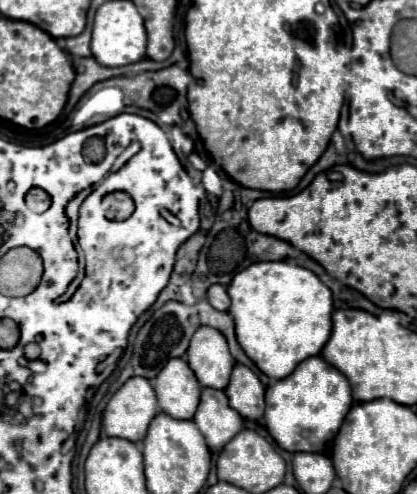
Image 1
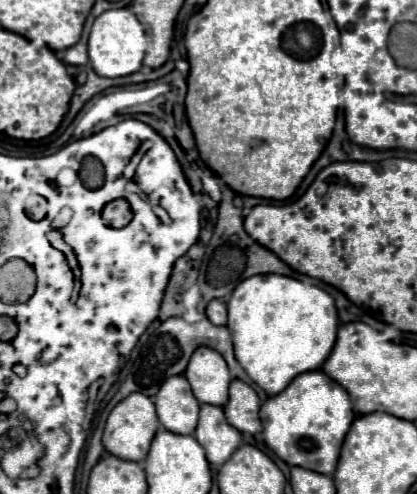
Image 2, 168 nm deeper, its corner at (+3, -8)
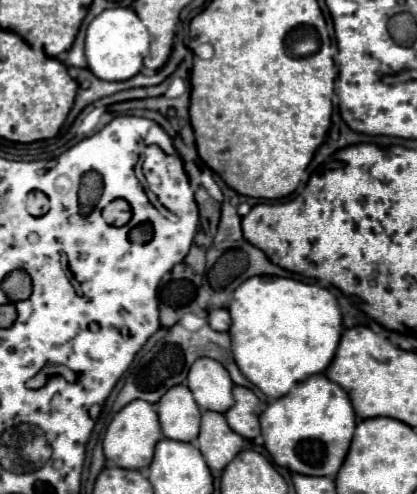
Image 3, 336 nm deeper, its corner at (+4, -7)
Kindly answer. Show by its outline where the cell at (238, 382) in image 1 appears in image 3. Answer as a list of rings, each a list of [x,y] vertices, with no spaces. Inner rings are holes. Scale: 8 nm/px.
[[[234,387],[234,405],[224,413],[232,431],[242,435],[244,439],[256,439],[260,435],[258,415],[264,411],[264,403],[248,389]]]

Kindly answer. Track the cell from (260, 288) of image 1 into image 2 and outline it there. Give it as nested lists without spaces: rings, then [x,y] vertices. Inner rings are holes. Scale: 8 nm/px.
[[[265,274],[243,280],[227,308],[237,362],[269,396],[283,392],[297,374],[319,370],[337,338],[335,300],[325,290],[289,276]]]

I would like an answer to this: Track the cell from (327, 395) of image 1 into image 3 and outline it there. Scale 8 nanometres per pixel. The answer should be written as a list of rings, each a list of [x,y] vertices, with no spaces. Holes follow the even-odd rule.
[[[318,373],[296,383],[288,395],[272,401],[260,415],[264,447],[274,463],[302,475],[334,477],[348,453],[354,435],[356,415],[346,391]]]

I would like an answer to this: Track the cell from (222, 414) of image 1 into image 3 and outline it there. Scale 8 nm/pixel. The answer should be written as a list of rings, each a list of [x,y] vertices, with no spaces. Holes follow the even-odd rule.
[[[202,411],[198,447],[208,467],[214,471],[222,471],[236,457],[236,453],[242,451],[244,439],[228,427],[222,413]]]

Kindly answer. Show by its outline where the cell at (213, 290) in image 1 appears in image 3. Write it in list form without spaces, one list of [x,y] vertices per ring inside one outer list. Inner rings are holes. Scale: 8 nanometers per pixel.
[[[212,309],[208,313],[208,323],[214,331],[228,331],[230,327],[230,313],[228,309]]]

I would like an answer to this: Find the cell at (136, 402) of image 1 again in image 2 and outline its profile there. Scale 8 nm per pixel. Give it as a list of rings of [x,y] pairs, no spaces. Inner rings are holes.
[[[133,392],[131,396],[121,400],[111,410],[107,424],[105,424],[105,432],[103,432],[103,446],[109,454],[113,454],[121,460],[141,462],[141,460],[145,460],[145,456],[149,452],[149,444],[151,444],[157,428],[159,428],[159,420],[155,414],[155,404],[145,394]]]

